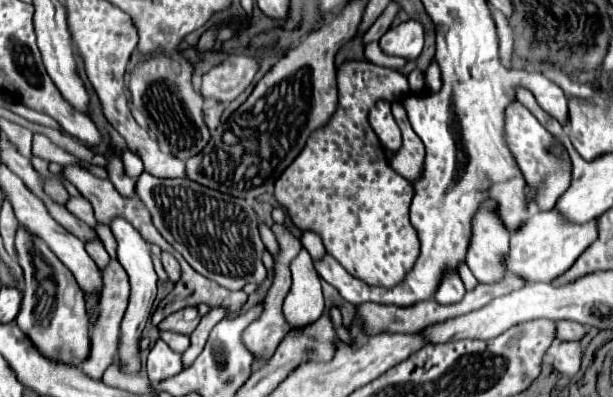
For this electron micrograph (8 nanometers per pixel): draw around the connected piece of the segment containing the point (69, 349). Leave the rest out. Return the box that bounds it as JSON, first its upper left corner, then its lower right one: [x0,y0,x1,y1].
[16,227,90,363]

